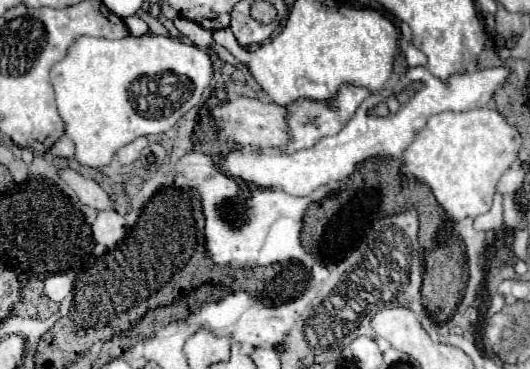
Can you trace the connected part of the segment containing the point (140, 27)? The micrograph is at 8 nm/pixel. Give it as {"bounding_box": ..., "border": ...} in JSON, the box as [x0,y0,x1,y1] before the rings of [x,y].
{"bounding_box":[124,16,148,36],"border":[[[128,16],[128,18],[124,18],[124,24],[128,26],[128,30],[130,30],[130,34],[134,34],[134,36],[140,36],[140,34],[146,34],[148,32],[148,26],[146,26],[146,22],[140,18],[140,16]]]}

